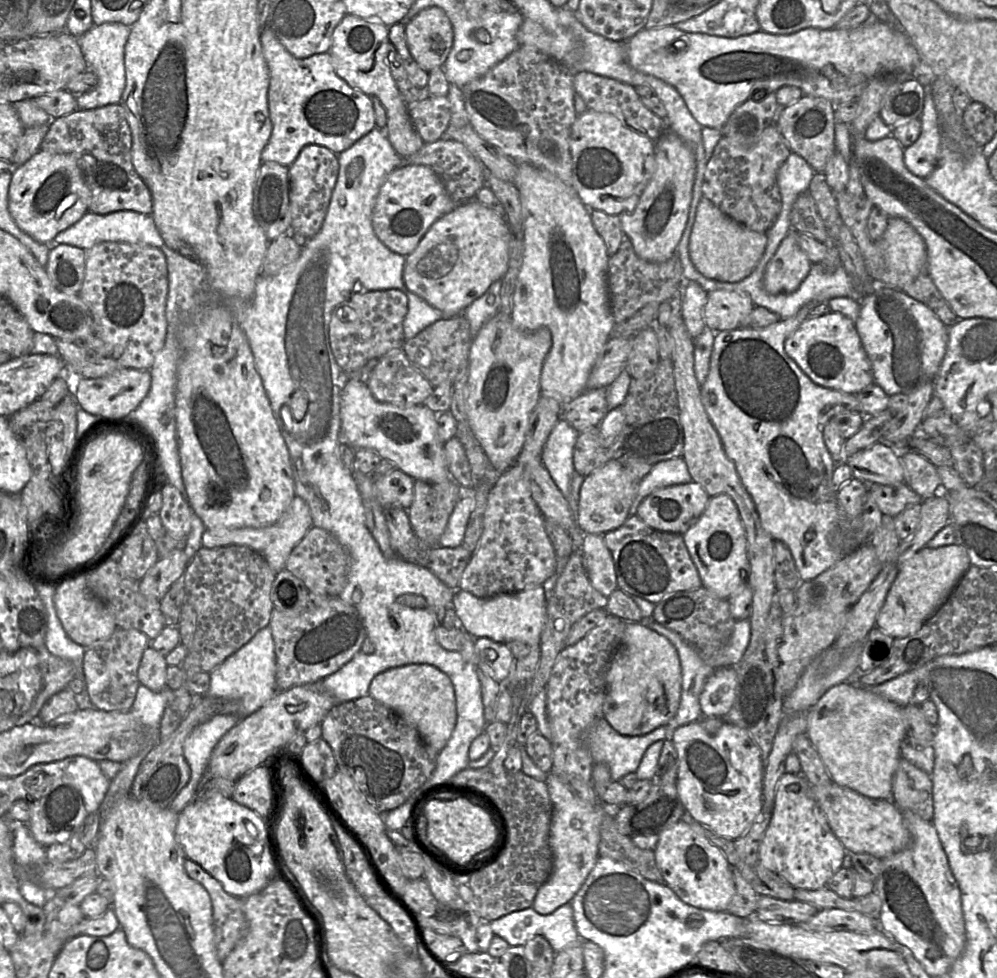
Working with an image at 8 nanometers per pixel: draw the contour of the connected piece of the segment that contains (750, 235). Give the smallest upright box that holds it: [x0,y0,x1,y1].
[689,198,766,282]

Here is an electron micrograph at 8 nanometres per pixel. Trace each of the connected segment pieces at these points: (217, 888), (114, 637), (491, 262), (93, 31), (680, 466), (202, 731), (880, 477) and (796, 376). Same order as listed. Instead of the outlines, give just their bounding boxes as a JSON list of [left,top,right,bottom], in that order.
[[184,858,248,961],[83,628,150,712],[405,199,512,318],[76,23,131,110],[629,457,692,516],[169,714,240,813],[847,443,905,485],[701,305,858,581]]

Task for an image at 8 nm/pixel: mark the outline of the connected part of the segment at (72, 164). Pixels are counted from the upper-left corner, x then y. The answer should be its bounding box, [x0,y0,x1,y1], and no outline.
[9,149,90,244]

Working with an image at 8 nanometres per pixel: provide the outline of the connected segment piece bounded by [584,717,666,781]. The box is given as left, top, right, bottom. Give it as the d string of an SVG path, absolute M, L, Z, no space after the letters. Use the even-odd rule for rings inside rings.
M602 717L584 736L595 764L605 763L610 768L612 781L620 781L625 775L635 772L651 744L666 739L666 728L660 726L648 734L625 736L617 732Z

